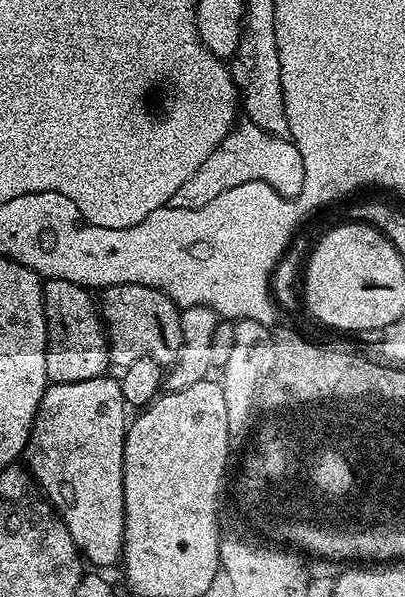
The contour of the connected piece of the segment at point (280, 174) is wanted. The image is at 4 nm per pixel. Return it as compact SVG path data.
M244 124L238 132L232 133L226 145L219 149L211 160L205 159L177 191L173 191L171 202L174 206L203 205L203 201L212 201L221 195L221 191L229 191L229 187L241 187L241 183L252 183L258 178L267 178L282 190L282 197L295 198L305 187L307 163L301 154L295 152L294 143L288 137L280 140L261 133L251 125Z

